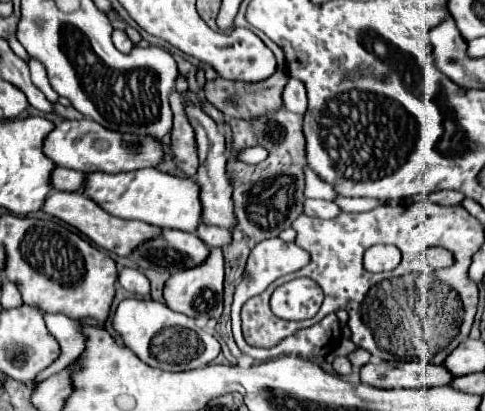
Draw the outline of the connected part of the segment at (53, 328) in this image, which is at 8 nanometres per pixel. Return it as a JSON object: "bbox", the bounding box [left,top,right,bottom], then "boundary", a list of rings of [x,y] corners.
{"bbox":[37,314,97,383],"boundary":[[[45,314],[45,324],[47,324],[49,332],[57,338],[61,354],[54,363],[38,374],[37,383],[59,373],[81,355],[83,348],[85,348],[85,344],[83,344],[85,338],[81,338],[81,334],[79,334],[83,322],[97,324],[95,320],[71,320],[71,318],[61,316],[61,314]]]}

